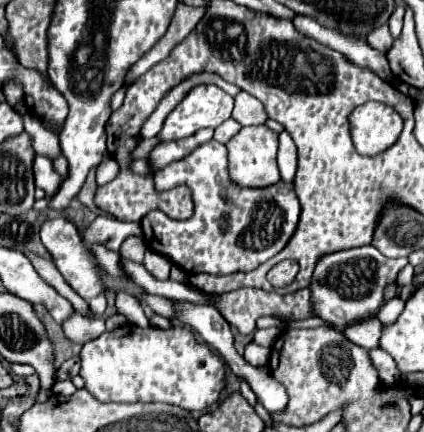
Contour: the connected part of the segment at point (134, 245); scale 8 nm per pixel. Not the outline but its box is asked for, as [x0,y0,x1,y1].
[120,237,144,263]

